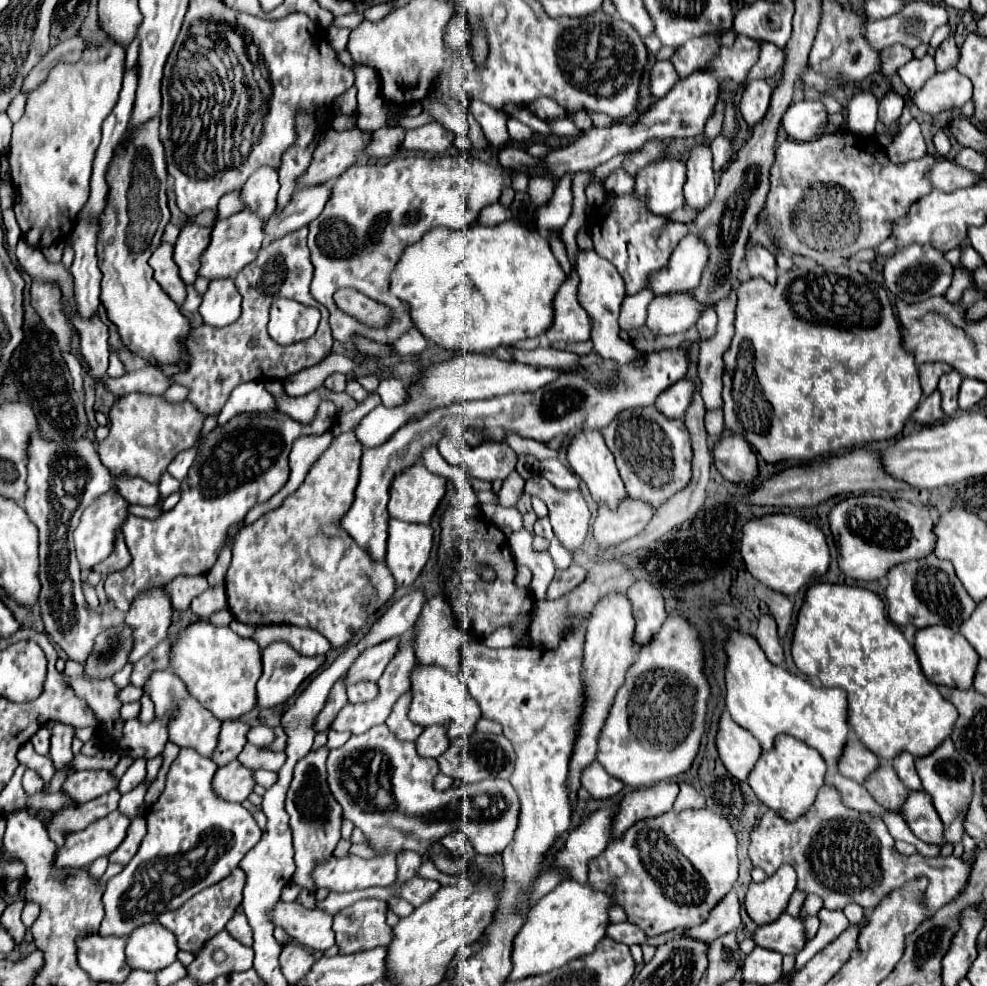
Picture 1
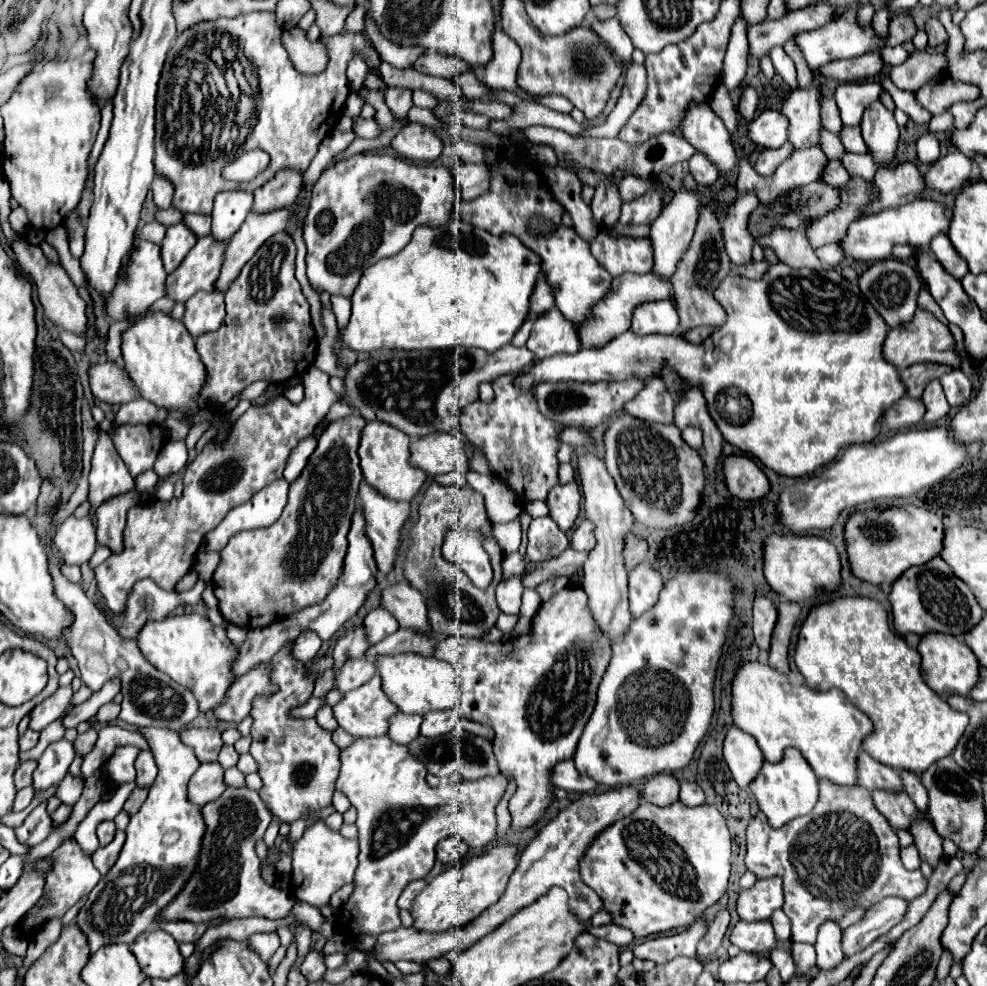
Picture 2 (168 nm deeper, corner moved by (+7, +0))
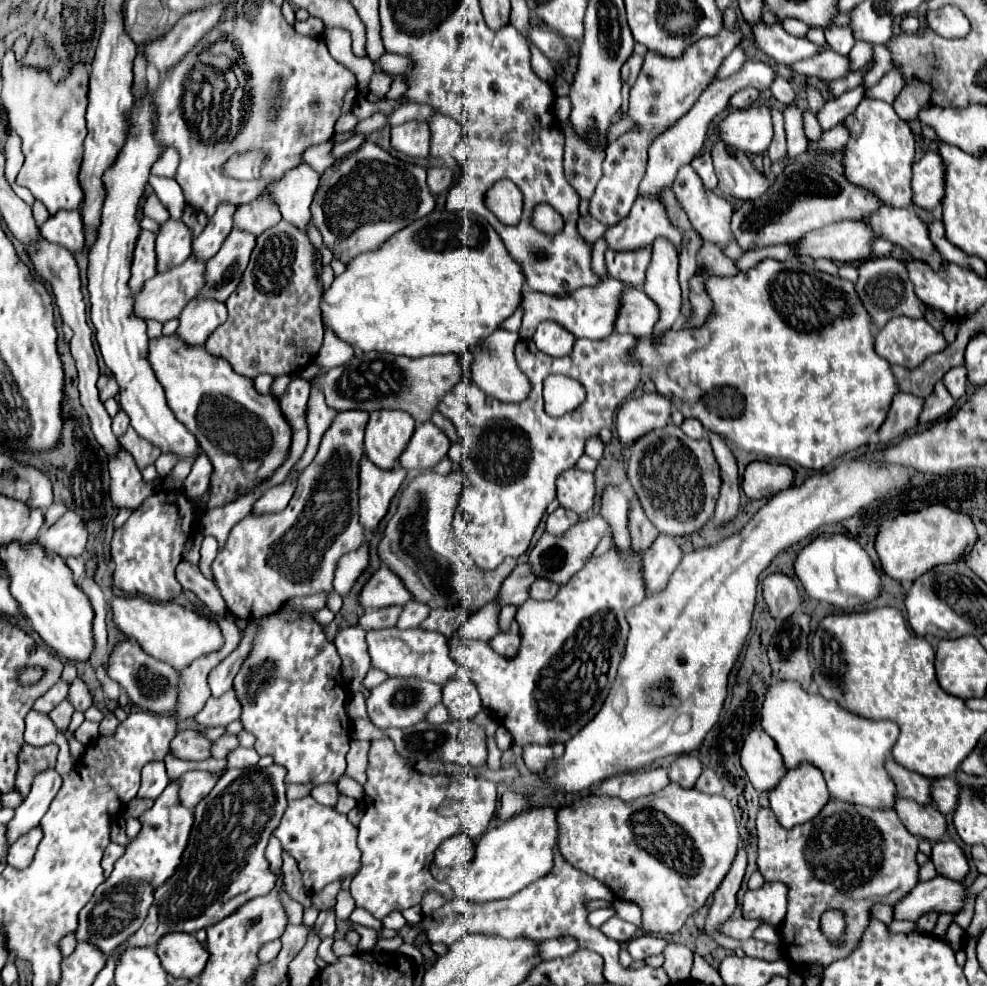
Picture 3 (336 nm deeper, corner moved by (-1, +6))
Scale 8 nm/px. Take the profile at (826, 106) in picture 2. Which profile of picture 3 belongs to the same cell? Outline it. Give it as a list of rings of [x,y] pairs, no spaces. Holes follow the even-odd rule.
[[[810,84],[806,86],[806,100],[808,100],[808,110],[812,110],[812,114],[820,112],[820,108],[826,104],[826,100],[824,100],[822,92],[820,92],[818,88],[810,86]]]

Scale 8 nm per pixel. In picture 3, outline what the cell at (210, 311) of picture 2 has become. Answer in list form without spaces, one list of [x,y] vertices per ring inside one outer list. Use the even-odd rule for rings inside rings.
[[[194,298],[186,304],[186,308],[180,314],[180,326],[178,334],[186,344],[204,346],[206,338],[226,322],[226,304],[216,300],[204,300]]]

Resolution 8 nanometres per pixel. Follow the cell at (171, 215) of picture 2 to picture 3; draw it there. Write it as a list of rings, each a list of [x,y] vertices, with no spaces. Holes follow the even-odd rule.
[[[150,194],[144,202],[144,214],[152,220],[156,220],[158,224],[164,224],[170,218],[170,212],[166,210],[166,206],[158,200],[156,194]]]

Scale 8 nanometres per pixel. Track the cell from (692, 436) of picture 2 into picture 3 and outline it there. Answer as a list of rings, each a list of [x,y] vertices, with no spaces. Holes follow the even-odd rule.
[[[688,418],[688,420],[684,420],[682,422],[682,426],[680,426],[682,430],[684,430],[684,434],[686,436],[690,436],[690,438],[704,438],[704,426],[698,422],[698,420],[692,420],[692,418]]]

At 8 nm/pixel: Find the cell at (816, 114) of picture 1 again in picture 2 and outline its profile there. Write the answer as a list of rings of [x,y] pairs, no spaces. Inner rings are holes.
[[[766,110],[748,124],[748,138],[760,148],[778,148],[786,142],[788,122],[778,110]]]

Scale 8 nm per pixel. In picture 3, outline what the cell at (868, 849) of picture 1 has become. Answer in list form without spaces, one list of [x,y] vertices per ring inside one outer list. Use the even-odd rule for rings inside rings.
[[[828,800],[828,804],[820,810],[820,814],[792,830],[786,830],[778,824],[774,812],[770,808],[760,808],[756,818],[756,836],[758,836],[758,870],[762,876],[770,880],[780,880],[790,888],[788,894],[788,914],[782,922],[782,954],[794,968],[802,968],[812,962],[820,962],[822,966],[832,964],[838,958],[844,958],[852,952],[856,942],[860,940],[866,926],[868,910],[874,902],[896,904],[902,896],[906,896],[918,884],[918,840],[912,836],[896,812],[884,812],[882,808],[864,808],[856,804],[844,804],[842,800]],[[826,910],[840,910],[844,914],[846,932],[840,942],[832,942],[820,928],[822,914]]]

